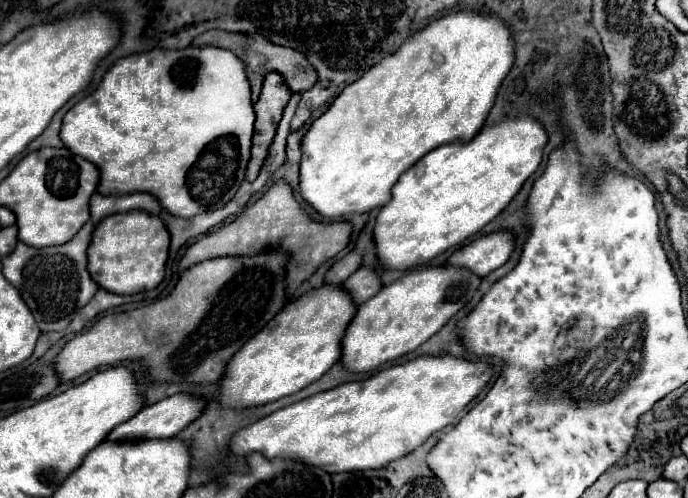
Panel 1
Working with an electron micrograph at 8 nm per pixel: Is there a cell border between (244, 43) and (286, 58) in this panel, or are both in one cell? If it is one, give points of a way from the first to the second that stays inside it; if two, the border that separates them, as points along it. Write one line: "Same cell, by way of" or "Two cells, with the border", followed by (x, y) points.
Same cell, by way of (265, 51)

